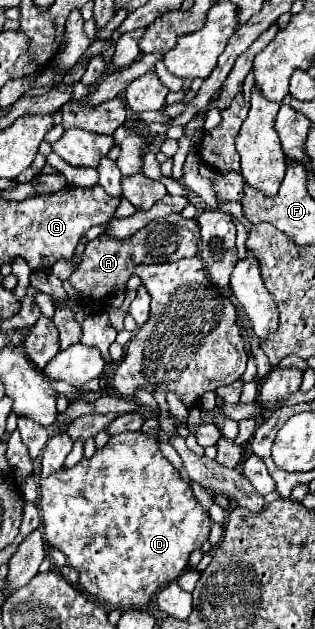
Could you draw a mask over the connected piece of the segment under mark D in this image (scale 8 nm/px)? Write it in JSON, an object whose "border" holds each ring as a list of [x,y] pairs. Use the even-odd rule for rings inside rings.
{"border":[[[126,431],[120,435],[114,435],[102,449],[98,449],[94,453],[92,459],[82,459],[80,463],[76,463],[72,469],[60,469],[58,473],[46,477],[40,481],[40,515],[42,515],[42,527],[44,527],[44,537],[48,541],[48,545],[60,549],[66,555],[66,563],[78,571],[78,583],[76,587],[86,593],[88,597],[92,597],[94,601],[98,601],[100,605],[108,607],[108,609],[146,609],[146,605],[152,601],[152,597],[162,591],[168,583],[176,581],[182,571],[188,567],[188,557],[194,549],[198,549],[210,533],[210,517],[208,511],[204,511],[200,507],[200,503],[194,499],[192,489],[188,483],[182,481],[180,473],[174,469],[174,465],[162,455],[160,451],[160,443],[156,435],[148,435],[142,431]]]}

